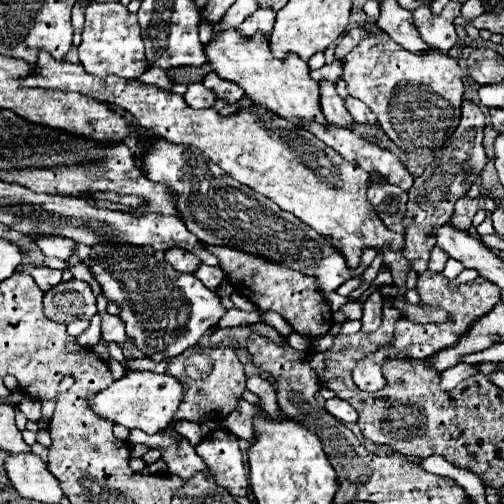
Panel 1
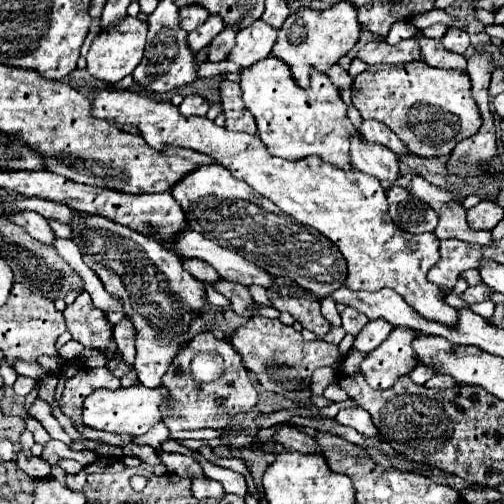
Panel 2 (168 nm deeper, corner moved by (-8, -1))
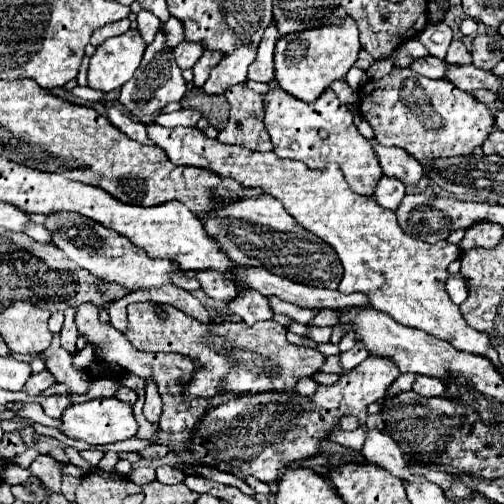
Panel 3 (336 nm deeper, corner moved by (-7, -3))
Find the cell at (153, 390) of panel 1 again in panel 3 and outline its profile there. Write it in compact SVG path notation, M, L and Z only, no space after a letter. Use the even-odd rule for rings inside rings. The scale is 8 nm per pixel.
M103 397L103 399L93 399L93 401L79 403L79 405L71 405L61 415L61 421L63 421L61 431L65 435L83 439L91 445L107 445L107 443L125 441L125 439L135 437L139 431L139 425L133 415L133 405L119 401L117 397Z

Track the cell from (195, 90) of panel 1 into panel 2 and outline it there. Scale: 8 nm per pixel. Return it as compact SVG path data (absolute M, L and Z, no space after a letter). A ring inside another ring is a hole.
M186 97L178 109L180 109L180 113L184 117L192 117L192 115L204 117L206 111L208 111L208 107L210 107L208 101L204 101L202 97Z

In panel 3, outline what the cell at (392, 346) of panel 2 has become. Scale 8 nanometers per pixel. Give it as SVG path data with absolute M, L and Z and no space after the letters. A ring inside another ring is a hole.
M371 355L359 367L343 373L335 385L319 385L311 397L299 393L257 393L227 401L211 409L195 431L195 459L239 477L253 475L271 483L277 479L281 467L315 455L319 451L319 441L339 423L341 415L355 415L359 425L363 425L367 405L383 399L387 387L399 377L399 373L399 367L395 367L391 359Z

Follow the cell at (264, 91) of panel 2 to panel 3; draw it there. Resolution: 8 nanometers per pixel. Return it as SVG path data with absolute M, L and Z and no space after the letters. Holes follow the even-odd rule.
M269 83L269 91L263 93L263 123L273 143L273 153L287 159L303 161L309 169L325 169L327 163L337 163L351 187L359 195L373 195L377 179L383 175L371 143L357 131L353 115L347 105L339 103L337 95L327 89L315 103L303 103L295 99L279 85Z

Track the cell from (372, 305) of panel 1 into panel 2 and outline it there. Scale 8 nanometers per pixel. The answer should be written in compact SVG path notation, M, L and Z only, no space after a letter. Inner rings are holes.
M368 321L364 329L356 335L352 347L360 353L370 353L390 335L390 331L392 325L388 325L388 321Z

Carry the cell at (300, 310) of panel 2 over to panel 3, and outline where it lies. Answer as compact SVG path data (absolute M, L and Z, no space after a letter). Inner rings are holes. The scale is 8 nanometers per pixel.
M307 325L309 329L309 339L313 339L315 343L323 343L323 341L329 341L331 337L331 327L315 327L315 325Z

